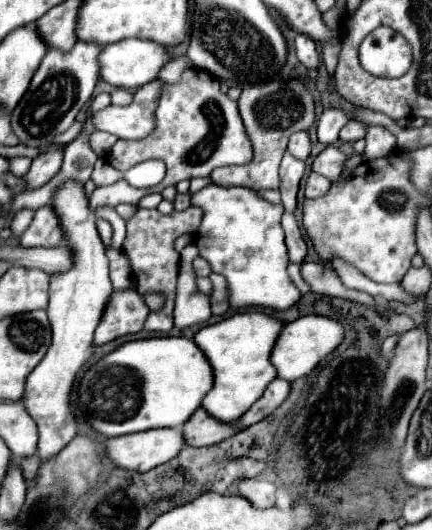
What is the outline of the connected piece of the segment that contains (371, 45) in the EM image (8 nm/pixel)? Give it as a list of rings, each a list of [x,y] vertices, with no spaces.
[[[381,27],[369,33],[361,43],[359,61],[371,75],[401,77],[411,65],[411,49],[397,31]]]

